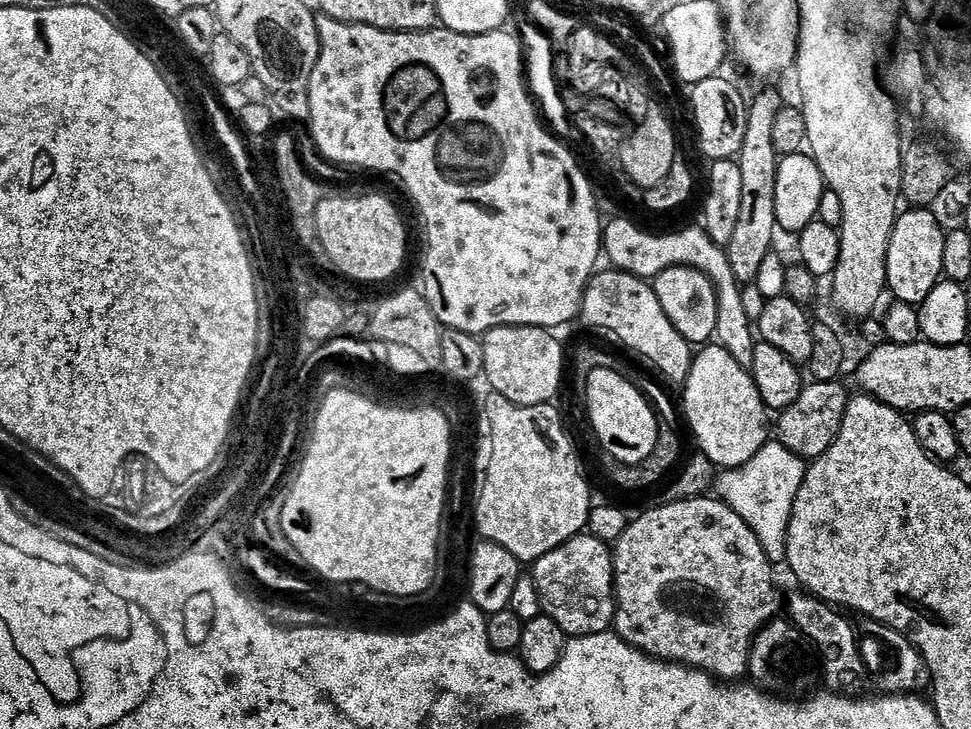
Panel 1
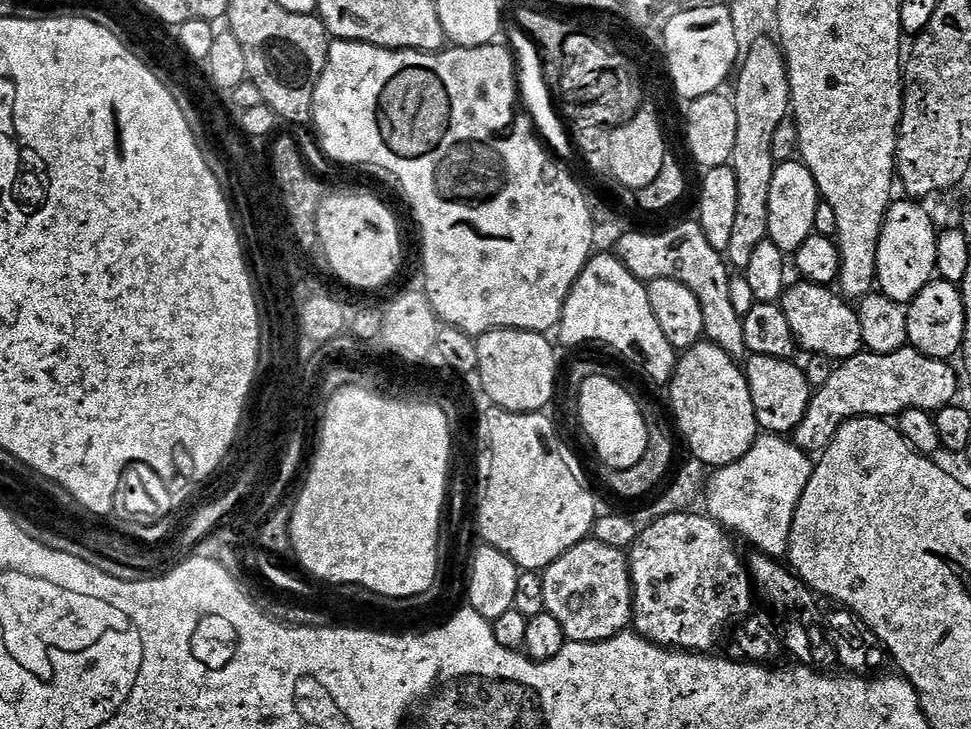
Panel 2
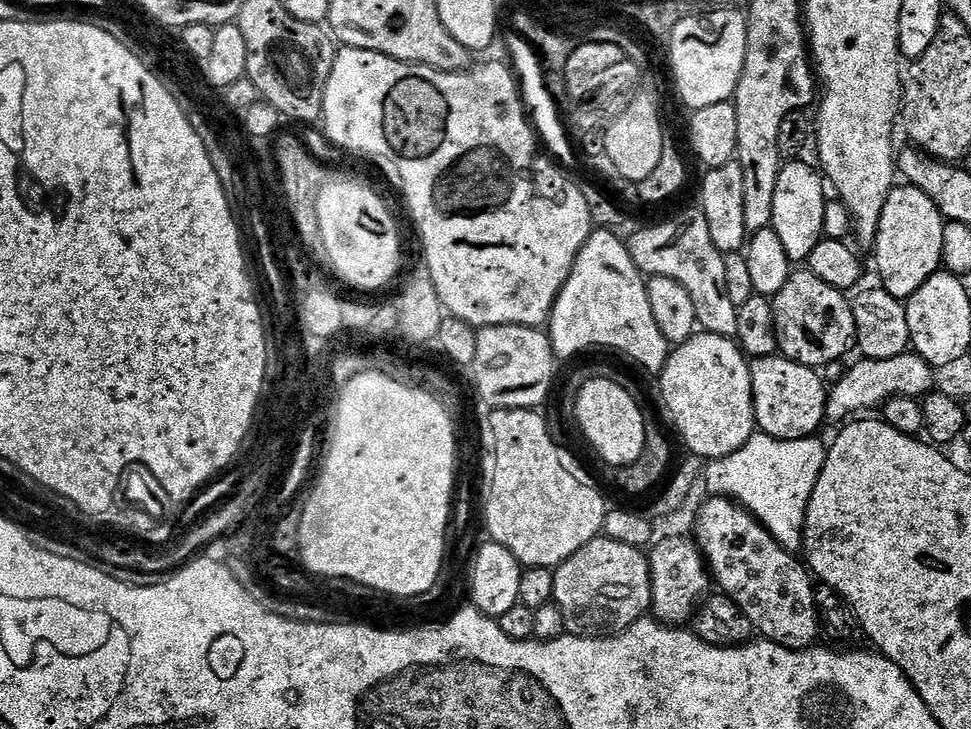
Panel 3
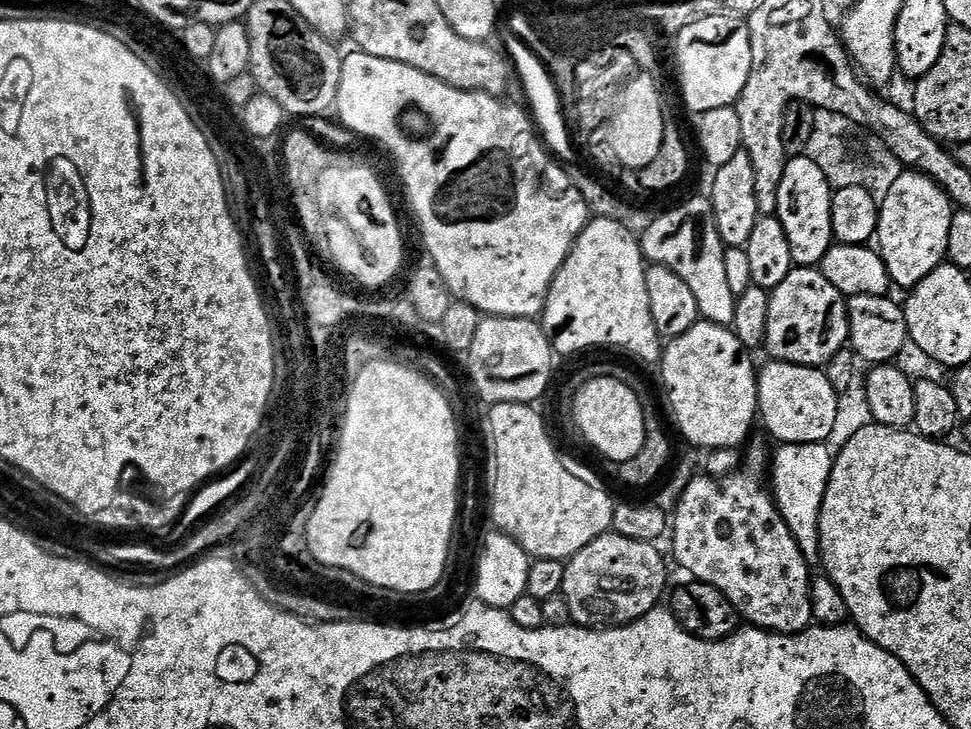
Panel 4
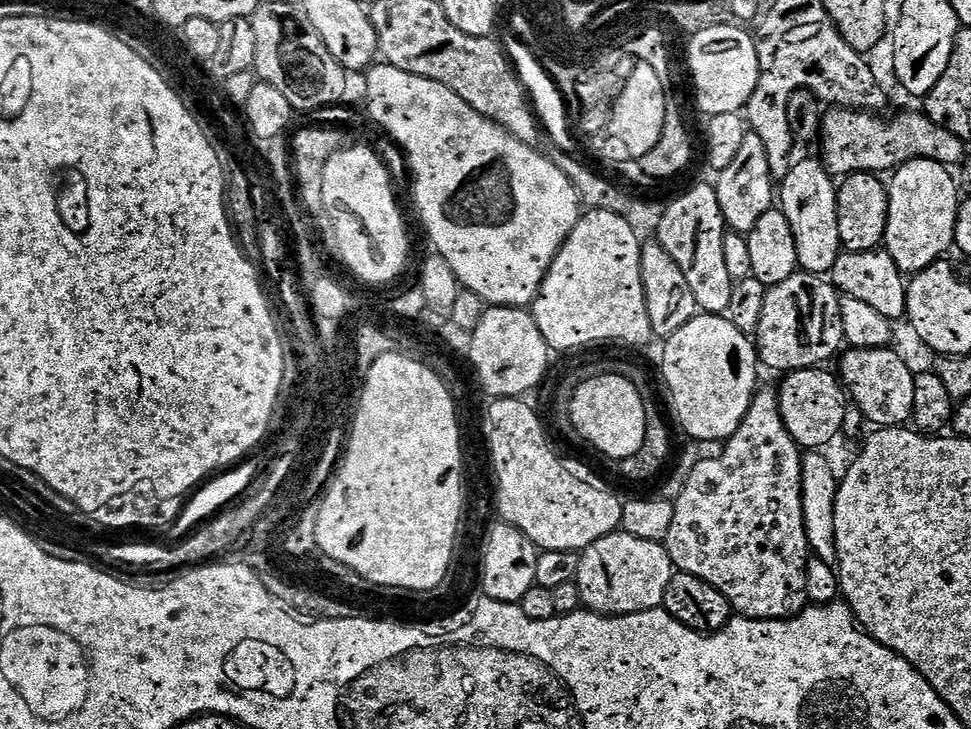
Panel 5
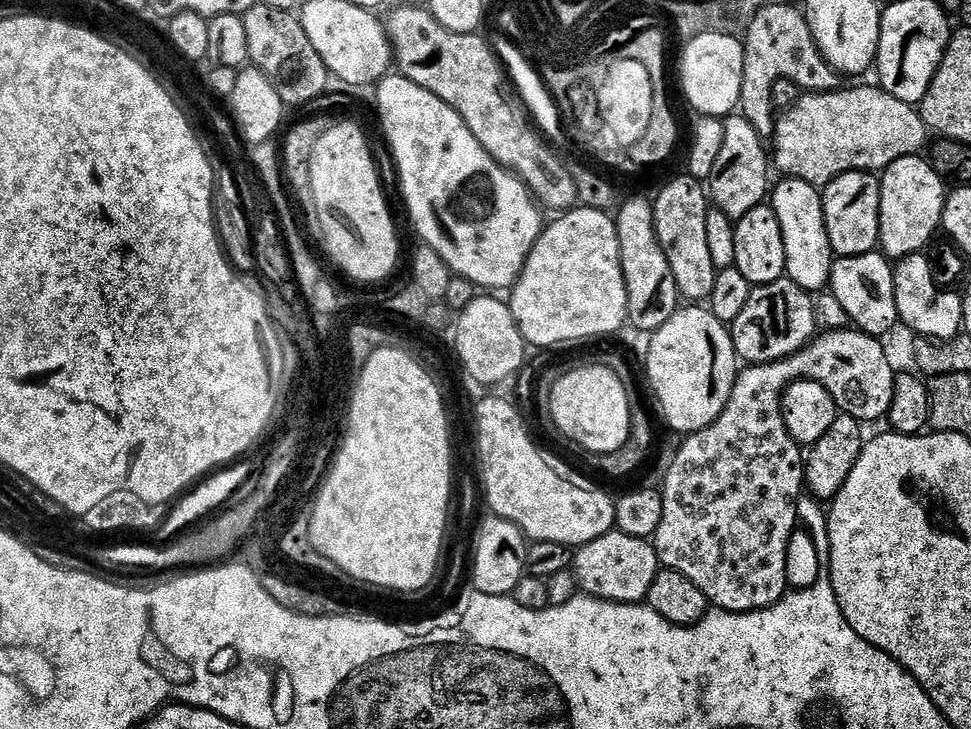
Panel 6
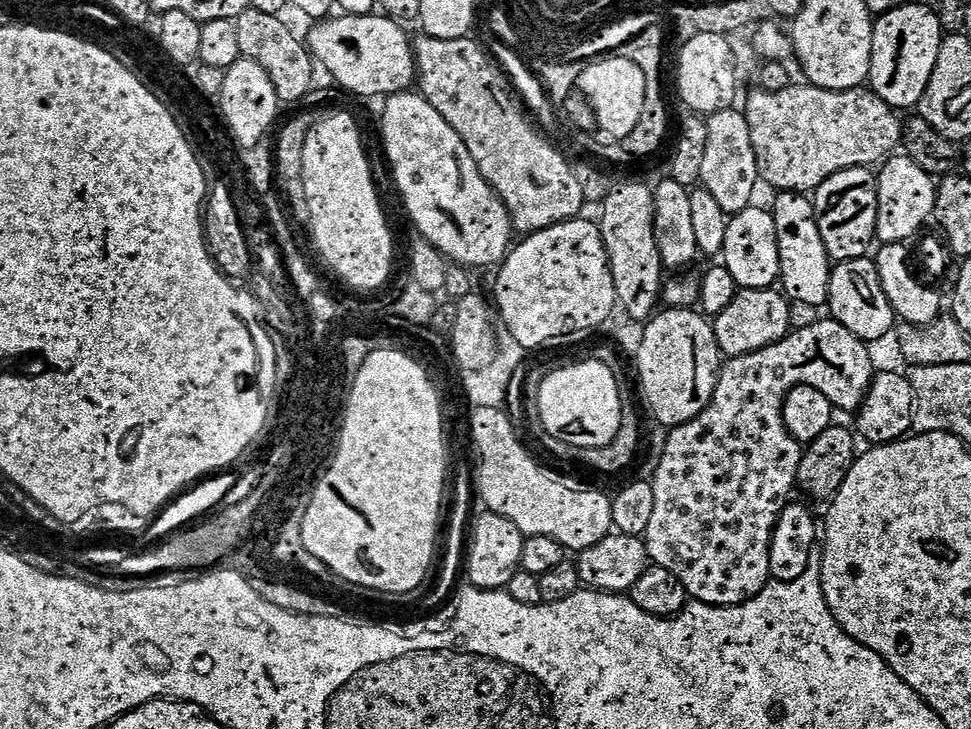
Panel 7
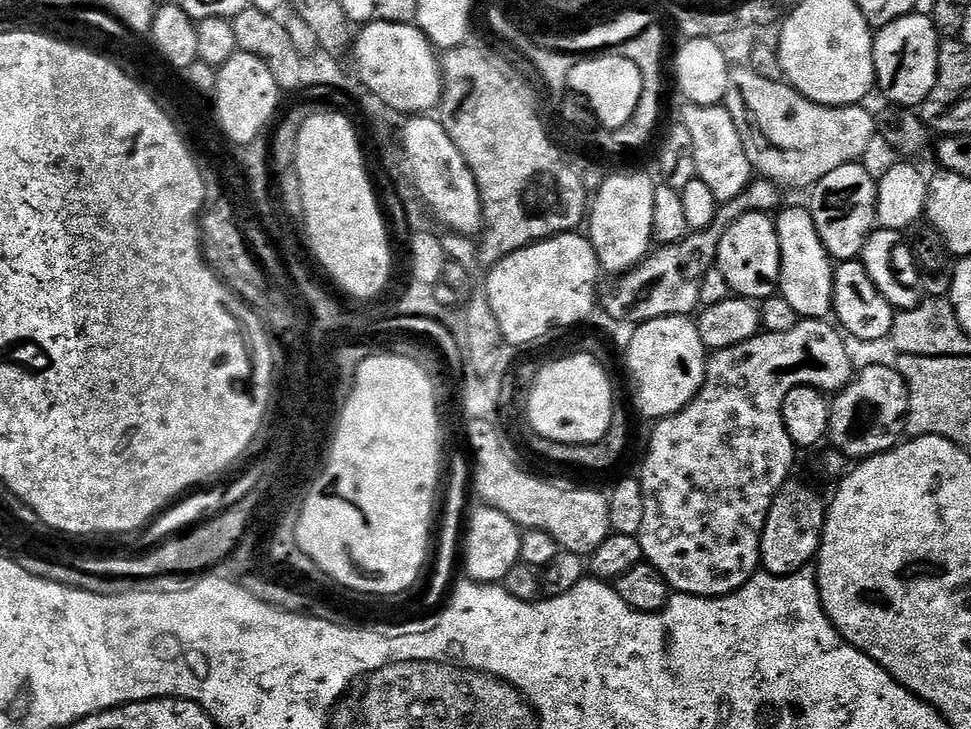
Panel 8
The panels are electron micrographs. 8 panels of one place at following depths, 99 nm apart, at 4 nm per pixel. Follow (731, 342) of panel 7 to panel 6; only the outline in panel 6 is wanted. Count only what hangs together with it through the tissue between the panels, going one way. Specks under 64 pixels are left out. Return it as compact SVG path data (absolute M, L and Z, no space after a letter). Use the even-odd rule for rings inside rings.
M781 278L774 281L773 284L761 284L753 287L742 312L730 323L732 345L737 357L745 365L769 364L802 350L810 343L812 337L817 335L818 329L814 322L815 312L813 297L803 288L799 288L792 280Z

